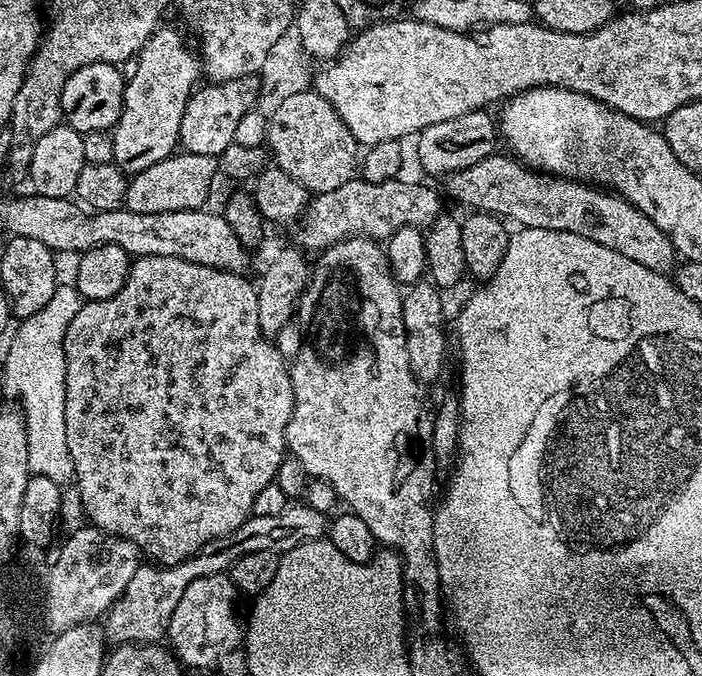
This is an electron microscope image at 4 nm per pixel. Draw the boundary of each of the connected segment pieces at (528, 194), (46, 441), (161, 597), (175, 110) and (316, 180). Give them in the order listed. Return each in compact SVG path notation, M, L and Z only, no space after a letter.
M511 154L482 158L482 162L452 173L446 184L449 194L460 203L469 204L469 209L491 212L520 228L562 230L585 236L661 274L671 273L677 263L678 253L669 236L628 200L588 182L529 168Z
M61 283L54 290L54 294L50 298L50 302L46 302L46 306L42 306L42 310L38 310L38 314L30 314L30 318L19 321L15 325L14 331L11 333L12 341L8 344L8 353L4 356L4 388L12 396L20 399L19 407L22 409L25 418L26 442L29 443L29 470L31 475L44 475L46 478L53 479L54 482L61 486L71 485L76 479L76 471L74 470L74 458L70 458L70 446L66 446L66 350L64 343L66 342L66 330L70 326L70 322L74 322L74 314L78 314L82 303L80 292L71 283Z
M307 502L295 504L284 508L282 514L249 516L246 522L242 522L242 526L238 526L238 530L234 530L222 540L212 541L207 550L183 560L181 564L157 566L152 562L141 563L134 578L130 578L123 596L112 603L103 617L102 627L107 643L112 646L139 646L163 641L168 630L170 614L174 614L174 606L178 606L190 582L227 573L232 564L238 562L238 558L246 554L258 554L258 550L283 554L311 540L321 539L326 532L325 513L312 508Z
M167 26L157 28L135 57L135 64L136 69L133 70L132 76L130 72L124 86L122 114L115 128L111 129L114 142L114 162L128 174L144 171L147 167L162 162L163 159L177 151L186 102L202 80L202 61L194 51L193 45L191 48L184 41L183 34L176 28L167 28Z
M314 90L291 95L270 112L267 117L266 148L275 167L290 174L290 178L297 180L312 194L338 190L338 186L350 182L357 175L358 157L362 152L361 145L356 143L354 134L350 134L346 122L338 118L338 110L334 110L334 106L330 106L330 102Z

